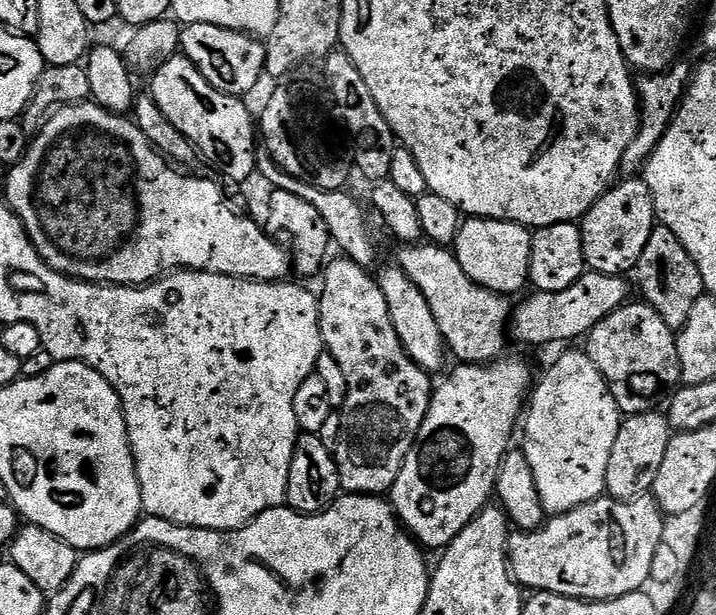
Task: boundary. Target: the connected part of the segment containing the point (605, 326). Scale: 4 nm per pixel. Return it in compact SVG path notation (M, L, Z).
M643 302L625 304L588 333L586 353L608 384L625 417L657 411L681 383L676 337L673 328L666 326L660 315Z

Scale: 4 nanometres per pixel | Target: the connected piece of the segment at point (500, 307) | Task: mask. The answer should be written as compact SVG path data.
M417 242L399 250L401 251L398 257L400 268L408 275L410 282L414 282L414 286L418 286L422 294L426 294L426 302L430 302L430 310L434 310L434 322L438 322L438 330L442 334L447 351L451 355L453 352L460 364L490 364L501 359L505 355L504 336L506 340L506 329L510 324L509 297L475 284L457 262L455 251L447 247L431 242Z

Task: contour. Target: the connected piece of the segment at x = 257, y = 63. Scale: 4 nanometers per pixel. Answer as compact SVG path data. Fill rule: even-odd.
M186 24L180 30L180 52L186 59L200 71L202 78L227 96L247 97L247 92L252 92L259 82L260 76L265 75L264 54L266 48L257 37L248 35L247 32L235 32L222 26L210 26L209 24Z

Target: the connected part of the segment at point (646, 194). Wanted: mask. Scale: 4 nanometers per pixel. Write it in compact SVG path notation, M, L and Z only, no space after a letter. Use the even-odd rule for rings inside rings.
M621 179L600 195L579 225L587 271L627 277L628 271L631 273L638 266L650 234L658 227L654 198L643 179Z

